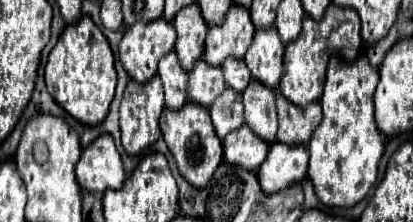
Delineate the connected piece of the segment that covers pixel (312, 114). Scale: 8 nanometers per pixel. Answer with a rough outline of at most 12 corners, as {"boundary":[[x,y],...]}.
{"boundary":[[278,92],[278,142],[306,146],[322,122],[320,102],[306,110]]}

